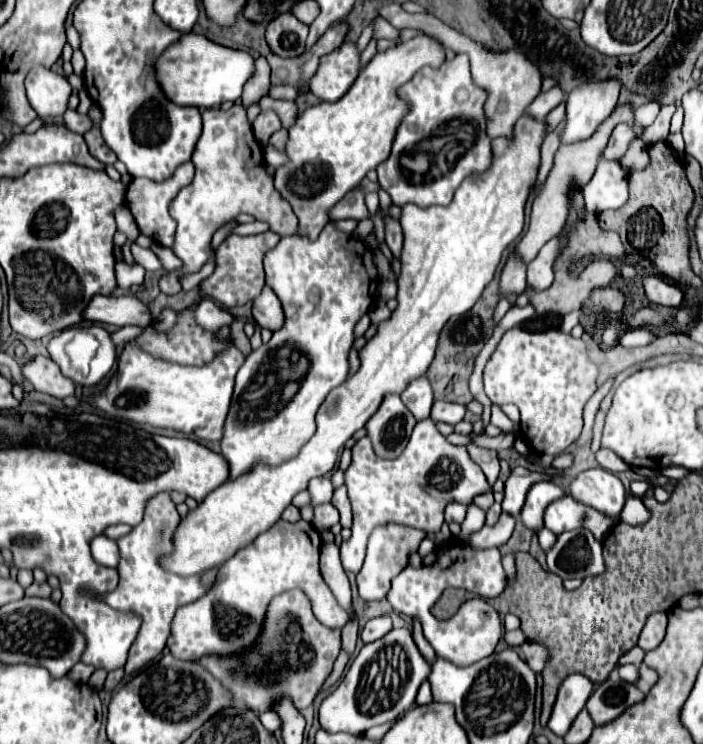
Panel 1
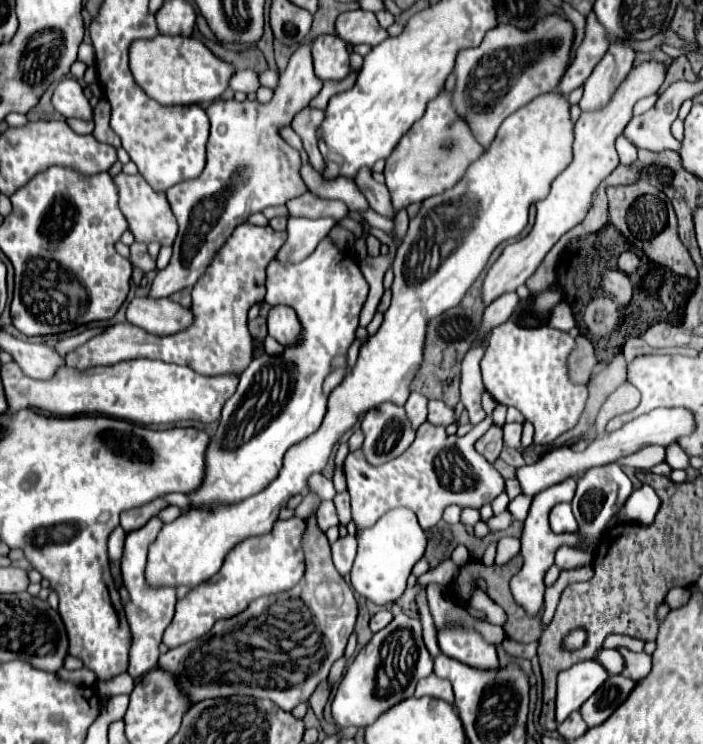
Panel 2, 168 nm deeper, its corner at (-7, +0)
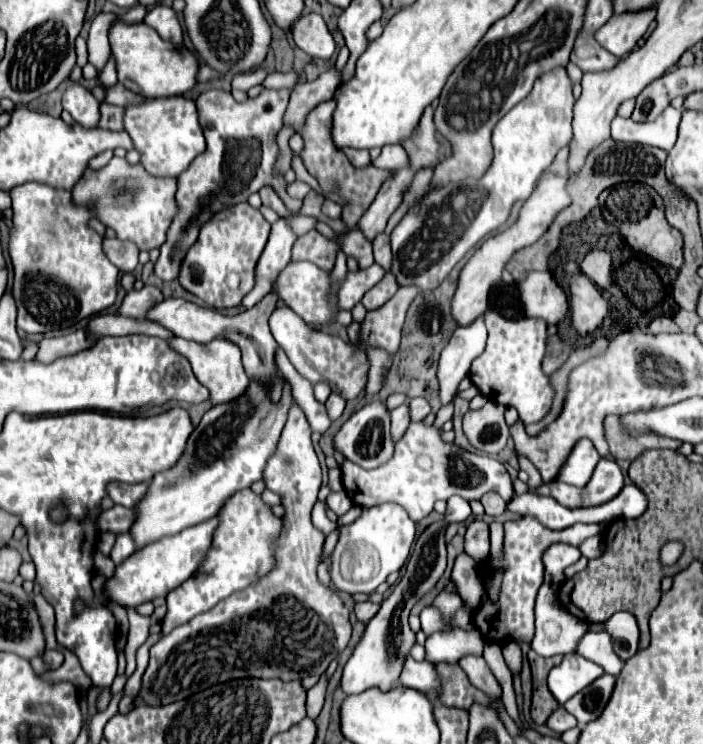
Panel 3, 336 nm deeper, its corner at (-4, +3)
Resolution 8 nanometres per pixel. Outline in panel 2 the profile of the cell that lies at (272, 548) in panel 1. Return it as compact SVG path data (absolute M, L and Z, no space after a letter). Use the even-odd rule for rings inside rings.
M292 517L286 521L278 519L272 531L268 531L268 535L256 535L240 541L230 551L230 555L226 555L220 569L220 577L216 573L206 583L192 587L188 595L176 603L174 619L166 627L162 643L166 643L170 649L184 645L208 633L220 617L238 615L250 605L250 601L264 595L292 589L304 575L304 553L300 547L304 529L306 529L304 519L298 519L298 517Z

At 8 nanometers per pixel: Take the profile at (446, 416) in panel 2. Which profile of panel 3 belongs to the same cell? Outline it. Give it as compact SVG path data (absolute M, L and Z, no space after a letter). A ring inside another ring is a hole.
M411 398L409 408L411 408L411 420L413 422L425 420L425 416L431 414L431 406L429 406L429 402L425 398Z

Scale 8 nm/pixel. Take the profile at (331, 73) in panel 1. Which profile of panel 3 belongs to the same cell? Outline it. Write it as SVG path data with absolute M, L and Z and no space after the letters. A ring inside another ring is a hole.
M307 14L297 24L293 24L295 44L307 52L311 58L329 60L335 54L335 40L319 14Z

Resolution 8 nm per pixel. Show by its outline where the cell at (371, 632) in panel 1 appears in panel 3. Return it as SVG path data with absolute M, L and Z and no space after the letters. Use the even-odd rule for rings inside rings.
M357 602L355 604L355 614L361 622L369 622L375 614L379 612L379 604L373 604L373 602Z

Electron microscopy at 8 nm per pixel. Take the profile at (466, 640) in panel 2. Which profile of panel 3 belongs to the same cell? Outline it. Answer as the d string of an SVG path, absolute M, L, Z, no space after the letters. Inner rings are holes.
M465 656L459 660L459 666L467 674L469 682L483 690L487 696L501 696L501 686L495 680L483 656Z

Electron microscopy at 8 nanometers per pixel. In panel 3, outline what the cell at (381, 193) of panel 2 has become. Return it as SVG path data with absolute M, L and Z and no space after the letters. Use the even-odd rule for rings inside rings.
M345 148L343 152L347 154L347 158L351 160L351 164L353 164L355 168L365 168L365 166L371 164L369 152L355 152L355 150L349 150L349 148Z

